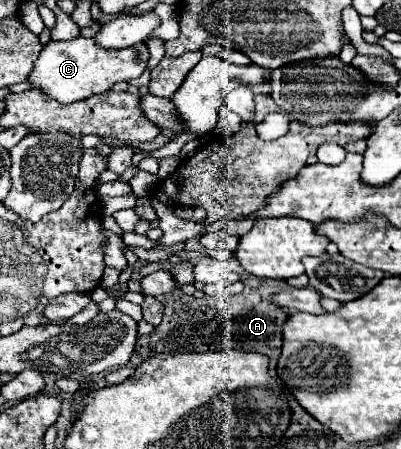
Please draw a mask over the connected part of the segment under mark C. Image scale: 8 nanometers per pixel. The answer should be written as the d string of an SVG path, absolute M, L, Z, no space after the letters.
M68 39L68 41L50 41L40 51L32 73L28 75L28 83L32 89L52 97L60 103L74 103L88 99L98 93L106 93L118 81L130 81L144 73L148 61L148 47L138 43L130 49L102 49L94 43L94 39Z

